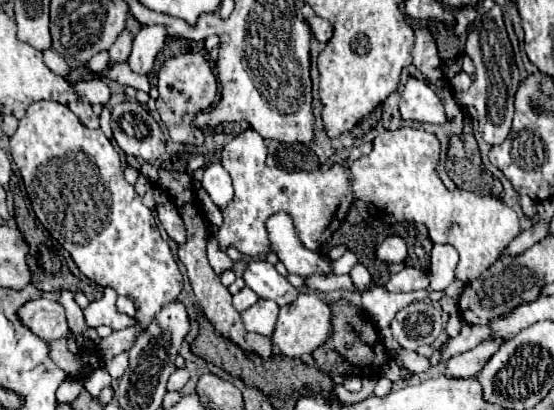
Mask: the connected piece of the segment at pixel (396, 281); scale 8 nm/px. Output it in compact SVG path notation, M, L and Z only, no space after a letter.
M403 267L399 273L391 275L391 279L385 283L387 291L401 291L411 293L427 287L427 275L421 269L415 267Z

